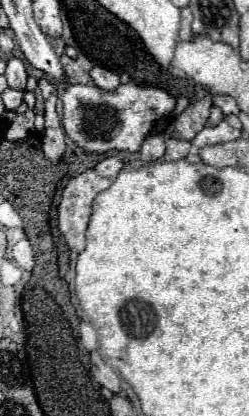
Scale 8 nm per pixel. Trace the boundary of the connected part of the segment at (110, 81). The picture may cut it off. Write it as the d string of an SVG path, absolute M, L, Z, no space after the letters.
M95 67L95 69L91 71L91 79L93 79L93 83L95 83L97 87L107 89L107 91L119 87L119 75L113 73L113 71L109 71L109 69L103 69L103 67Z

